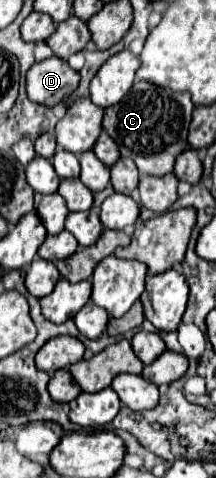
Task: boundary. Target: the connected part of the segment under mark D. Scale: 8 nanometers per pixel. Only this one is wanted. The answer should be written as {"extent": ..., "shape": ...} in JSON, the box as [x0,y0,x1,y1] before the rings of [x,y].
{"extent":[26,57,80,107],"shape":[[[58,57],[34,63],[26,75],[28,99],[46,107],[60,105],[78,89],[78,83],[80,73]]]}

